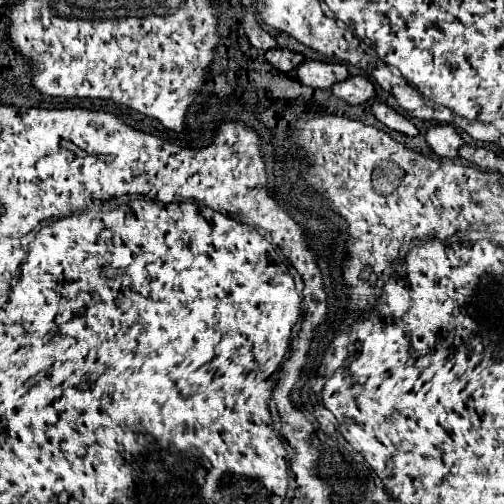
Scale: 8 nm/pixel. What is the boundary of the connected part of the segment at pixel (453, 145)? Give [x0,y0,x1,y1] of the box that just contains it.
[426,125,464,159]

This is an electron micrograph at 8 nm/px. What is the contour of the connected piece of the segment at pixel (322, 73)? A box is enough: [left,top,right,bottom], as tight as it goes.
[296,61,348,89]

